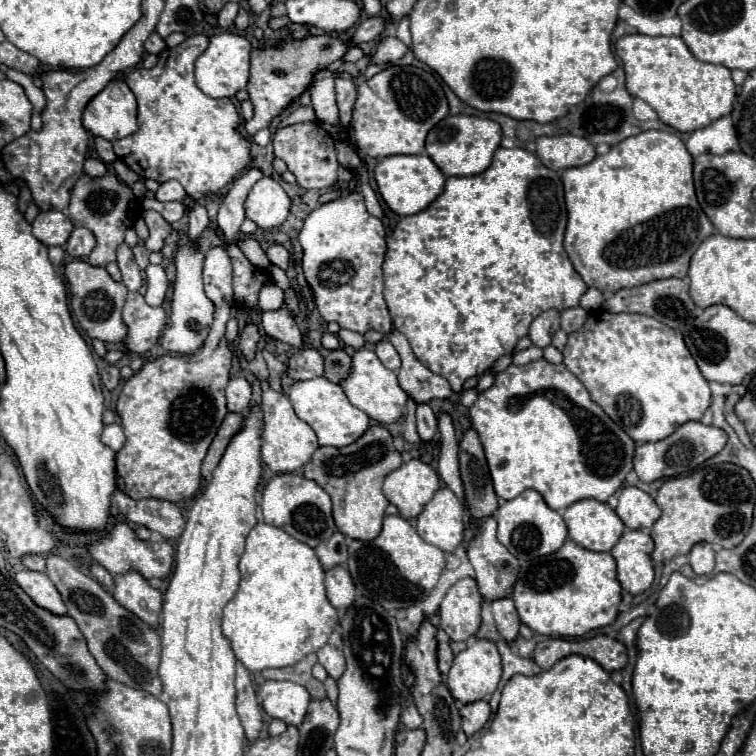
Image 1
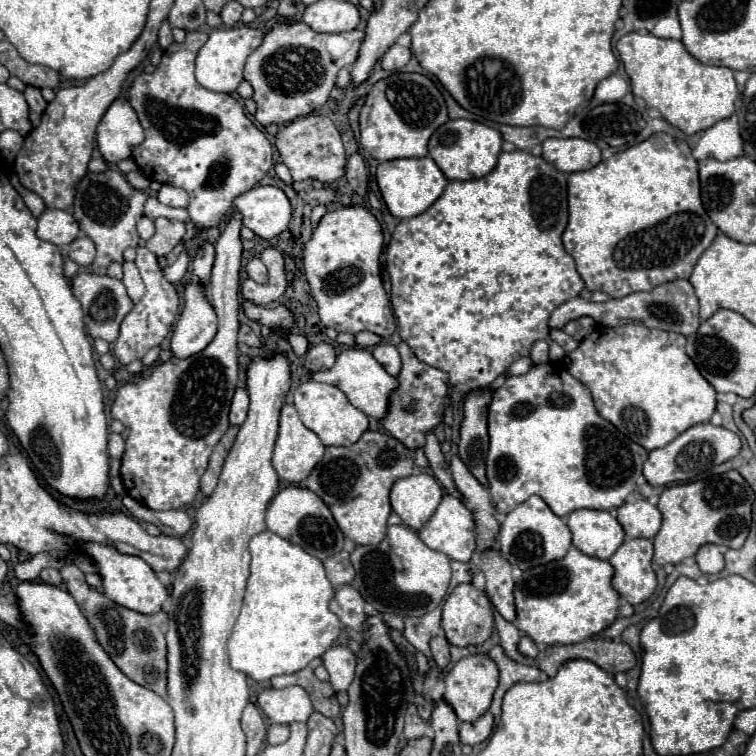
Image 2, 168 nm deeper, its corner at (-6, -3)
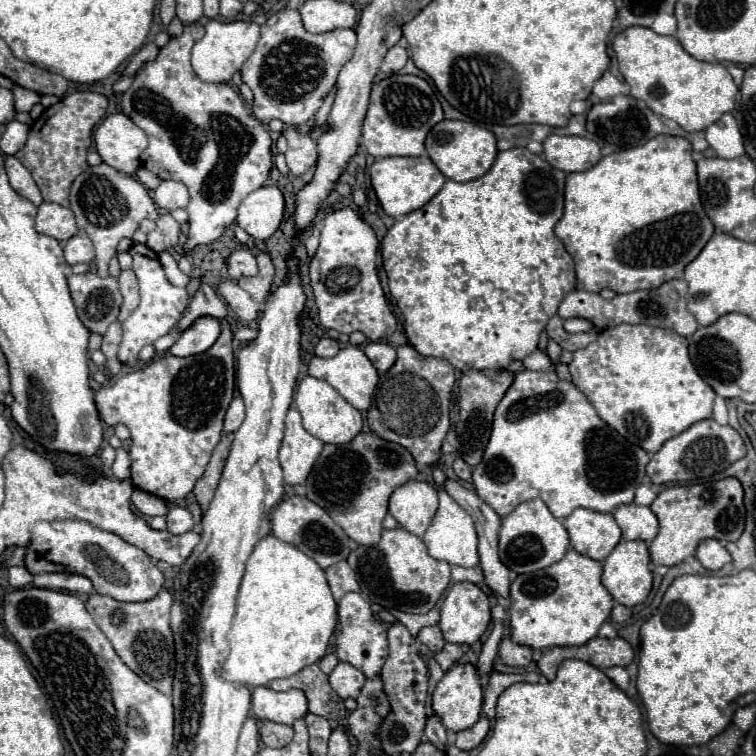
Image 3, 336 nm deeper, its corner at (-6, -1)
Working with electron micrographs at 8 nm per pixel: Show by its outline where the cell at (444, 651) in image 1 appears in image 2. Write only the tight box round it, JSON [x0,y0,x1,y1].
[430,637,450,669]

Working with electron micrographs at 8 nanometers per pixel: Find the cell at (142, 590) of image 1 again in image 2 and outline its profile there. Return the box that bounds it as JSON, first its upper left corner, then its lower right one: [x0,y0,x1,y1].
[82,543,168,615]

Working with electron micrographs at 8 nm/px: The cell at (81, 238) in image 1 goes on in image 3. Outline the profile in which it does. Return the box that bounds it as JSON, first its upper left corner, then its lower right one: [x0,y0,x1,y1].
[64,235,94,265]

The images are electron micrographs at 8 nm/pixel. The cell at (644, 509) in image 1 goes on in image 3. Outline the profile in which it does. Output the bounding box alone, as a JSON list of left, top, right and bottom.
[614,505,658,541]

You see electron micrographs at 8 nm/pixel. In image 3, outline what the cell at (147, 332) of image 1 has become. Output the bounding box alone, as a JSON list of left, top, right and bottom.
[120,245,190,365]

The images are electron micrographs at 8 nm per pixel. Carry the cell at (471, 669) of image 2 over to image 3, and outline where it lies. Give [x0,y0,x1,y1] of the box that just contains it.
[432,663,484,733]

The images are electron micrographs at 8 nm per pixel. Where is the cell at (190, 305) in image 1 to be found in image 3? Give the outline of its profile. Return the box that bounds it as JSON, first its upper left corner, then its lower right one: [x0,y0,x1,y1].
[170,317,220,357]

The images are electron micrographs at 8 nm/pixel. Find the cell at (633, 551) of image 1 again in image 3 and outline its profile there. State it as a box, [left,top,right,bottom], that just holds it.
[602,541,652,607]

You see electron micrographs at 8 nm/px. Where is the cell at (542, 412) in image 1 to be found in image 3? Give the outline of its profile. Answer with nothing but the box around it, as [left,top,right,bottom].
[472,371,650,519]

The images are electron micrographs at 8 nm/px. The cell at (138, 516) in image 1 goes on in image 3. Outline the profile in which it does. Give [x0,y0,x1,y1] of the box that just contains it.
[166,505,194,535]

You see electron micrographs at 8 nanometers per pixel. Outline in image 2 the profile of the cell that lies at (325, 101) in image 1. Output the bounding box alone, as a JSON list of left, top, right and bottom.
[346,153,368,195]

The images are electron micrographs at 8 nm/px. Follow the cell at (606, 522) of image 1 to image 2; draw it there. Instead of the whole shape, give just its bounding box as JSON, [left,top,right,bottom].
[566,509,626,559]

